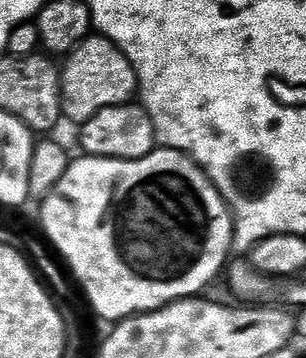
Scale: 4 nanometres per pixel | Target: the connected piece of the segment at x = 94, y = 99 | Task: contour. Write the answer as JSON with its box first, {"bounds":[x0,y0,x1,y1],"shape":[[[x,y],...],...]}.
{"bounds":[59,34,137,126],"shape":[[[98,34],[81,41],[62,61],[59,85],[63,95],[63,116],[71,119],[75,126],[93,118],[97,110],[132,103],[137,92],[135,71],[129,58],[121,54],[113,41]]]}

